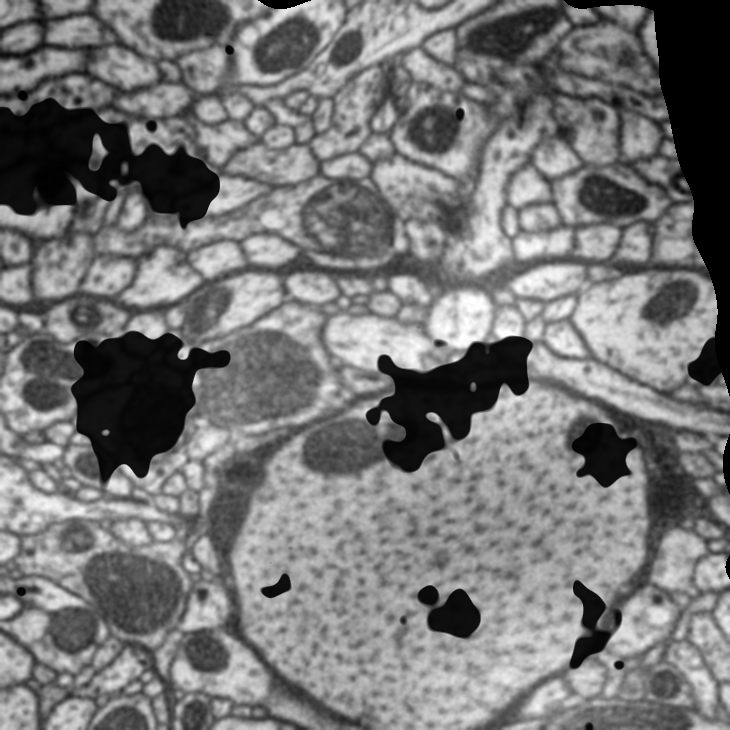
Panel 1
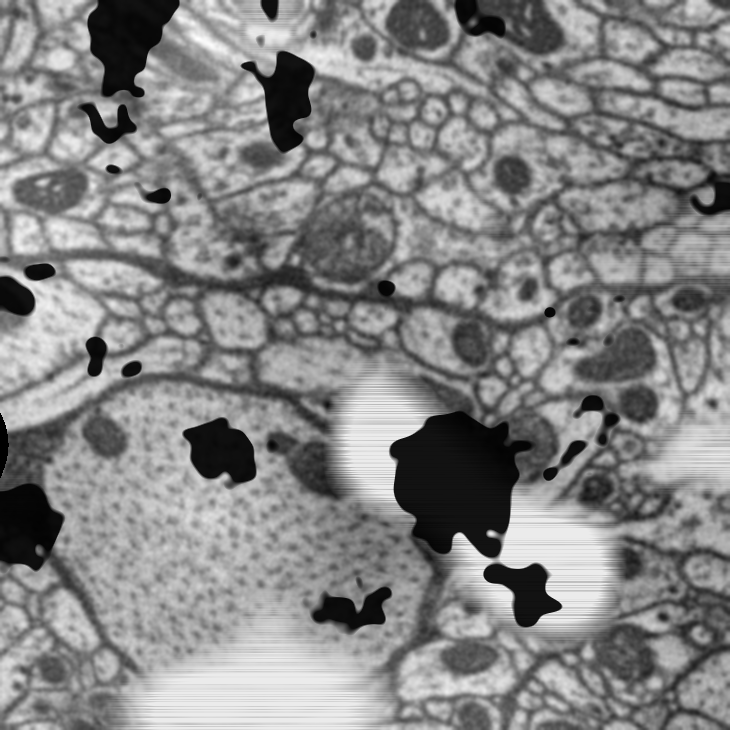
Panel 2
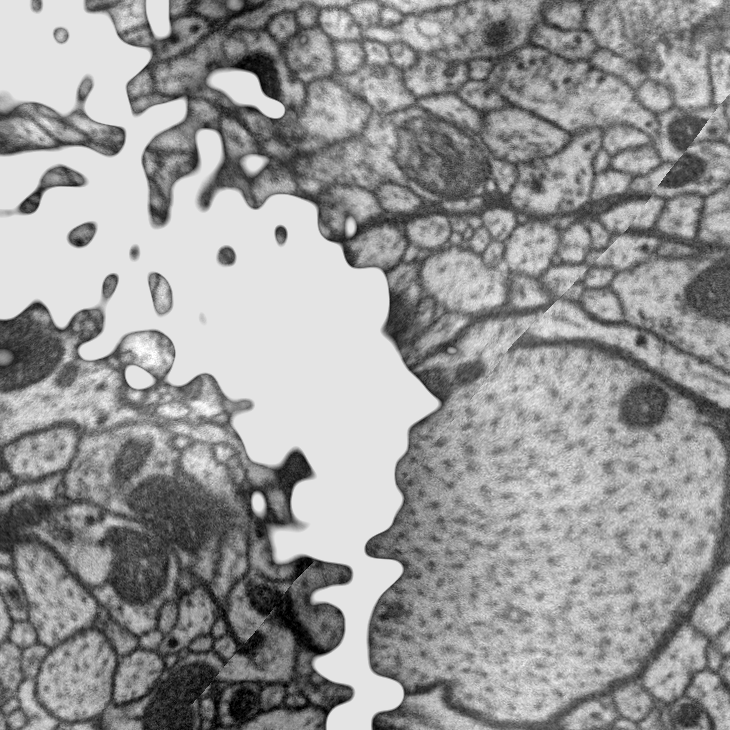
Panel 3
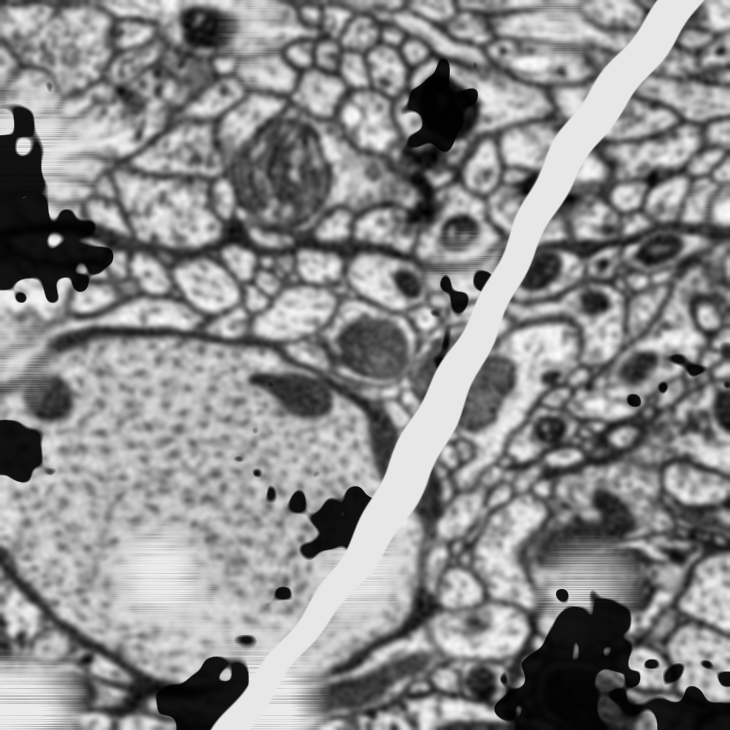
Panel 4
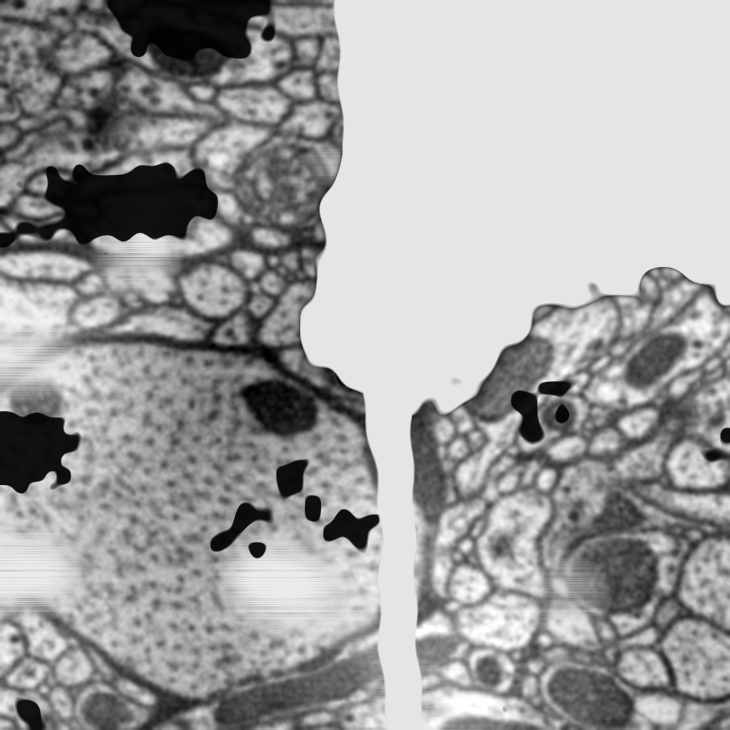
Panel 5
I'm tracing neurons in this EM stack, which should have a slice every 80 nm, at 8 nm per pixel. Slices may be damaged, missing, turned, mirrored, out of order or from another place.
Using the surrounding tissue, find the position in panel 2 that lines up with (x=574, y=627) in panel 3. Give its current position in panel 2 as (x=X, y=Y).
(x=156, y=616)

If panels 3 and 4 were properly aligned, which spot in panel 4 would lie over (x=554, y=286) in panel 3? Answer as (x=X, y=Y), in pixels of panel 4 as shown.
(x=173, y=317)

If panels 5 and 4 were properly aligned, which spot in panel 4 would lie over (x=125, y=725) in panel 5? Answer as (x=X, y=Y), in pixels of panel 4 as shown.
(x=108, y=708)

